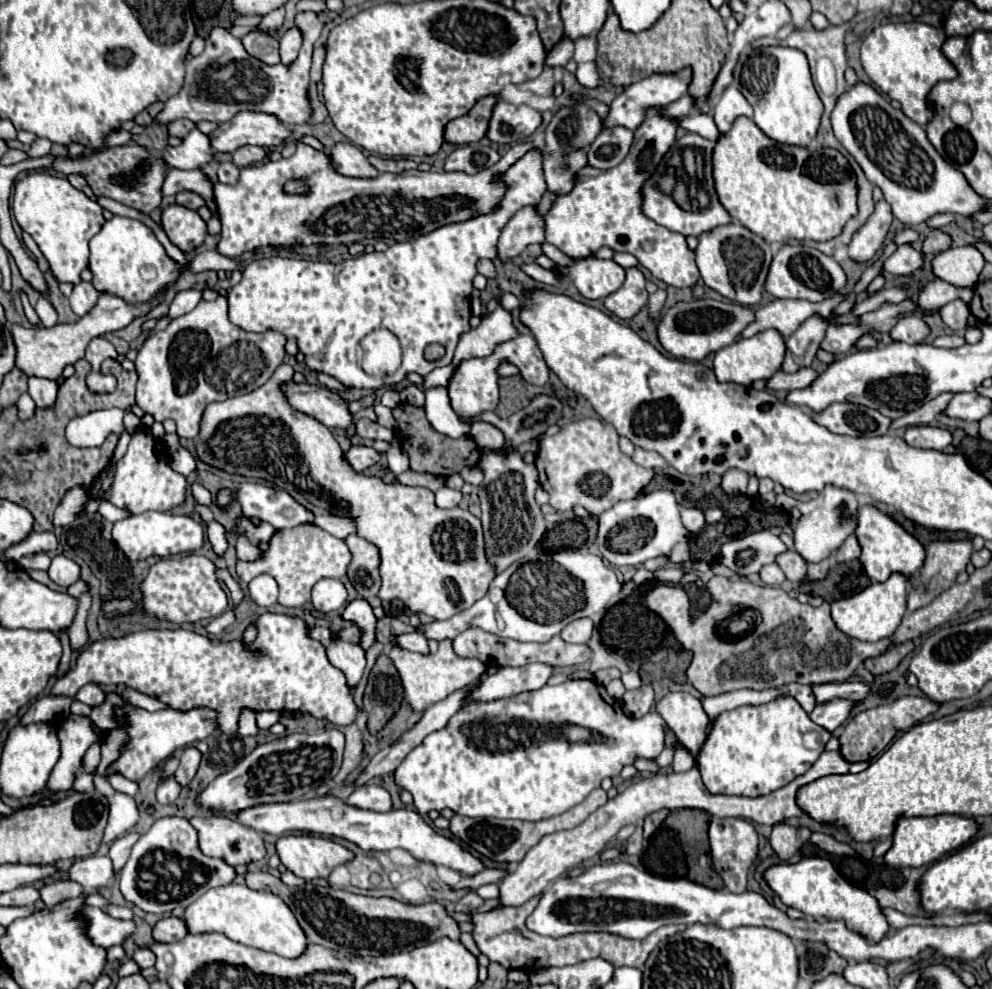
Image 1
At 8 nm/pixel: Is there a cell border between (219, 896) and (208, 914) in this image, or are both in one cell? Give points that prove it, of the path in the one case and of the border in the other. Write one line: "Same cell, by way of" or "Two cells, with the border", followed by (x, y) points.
Same cell, by way of (209, 906)

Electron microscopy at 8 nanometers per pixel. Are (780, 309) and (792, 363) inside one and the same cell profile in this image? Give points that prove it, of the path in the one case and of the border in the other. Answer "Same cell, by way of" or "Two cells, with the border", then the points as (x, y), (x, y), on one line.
Two cells, with the border (784, 339), (789, 338), (810, 317), (820, 316), (826, 319)

